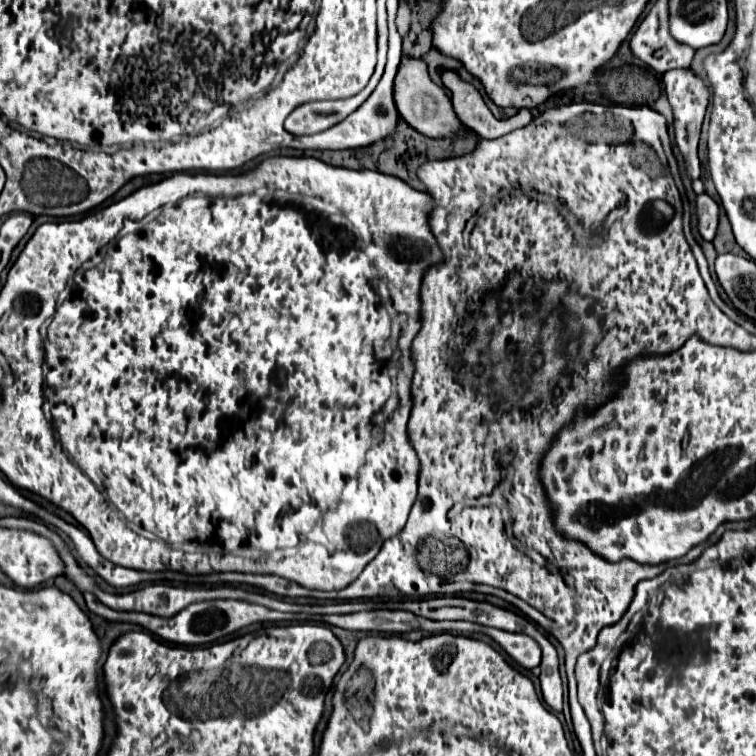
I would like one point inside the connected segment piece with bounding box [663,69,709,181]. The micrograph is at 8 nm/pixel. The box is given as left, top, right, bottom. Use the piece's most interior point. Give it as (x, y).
(687, 95)

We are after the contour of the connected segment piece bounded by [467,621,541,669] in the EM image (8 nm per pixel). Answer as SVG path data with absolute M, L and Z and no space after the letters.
M467 621L467 633L483 633L489 635L493 641L497 641L507 655L511 655L521 667L533 669L541 663L541 649L539 645L529 637L521 633L509 633L493 627L481 627L477 623Z

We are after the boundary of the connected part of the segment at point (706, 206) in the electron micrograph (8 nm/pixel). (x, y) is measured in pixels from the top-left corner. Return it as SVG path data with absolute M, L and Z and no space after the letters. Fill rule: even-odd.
M706 193L697 195L697 221L699 221L699 233L703 239L713 239L717 231L719 221L719 207L717 203Z

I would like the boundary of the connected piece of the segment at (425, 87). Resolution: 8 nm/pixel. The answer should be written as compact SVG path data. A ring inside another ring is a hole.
M403 59L399 73L395 77L395 103L399 115L417 131L425 133L427 137L453 137L463 127L457 119L451 99L445 95L441 87L437 87L427 73L427 65L417 59Z

